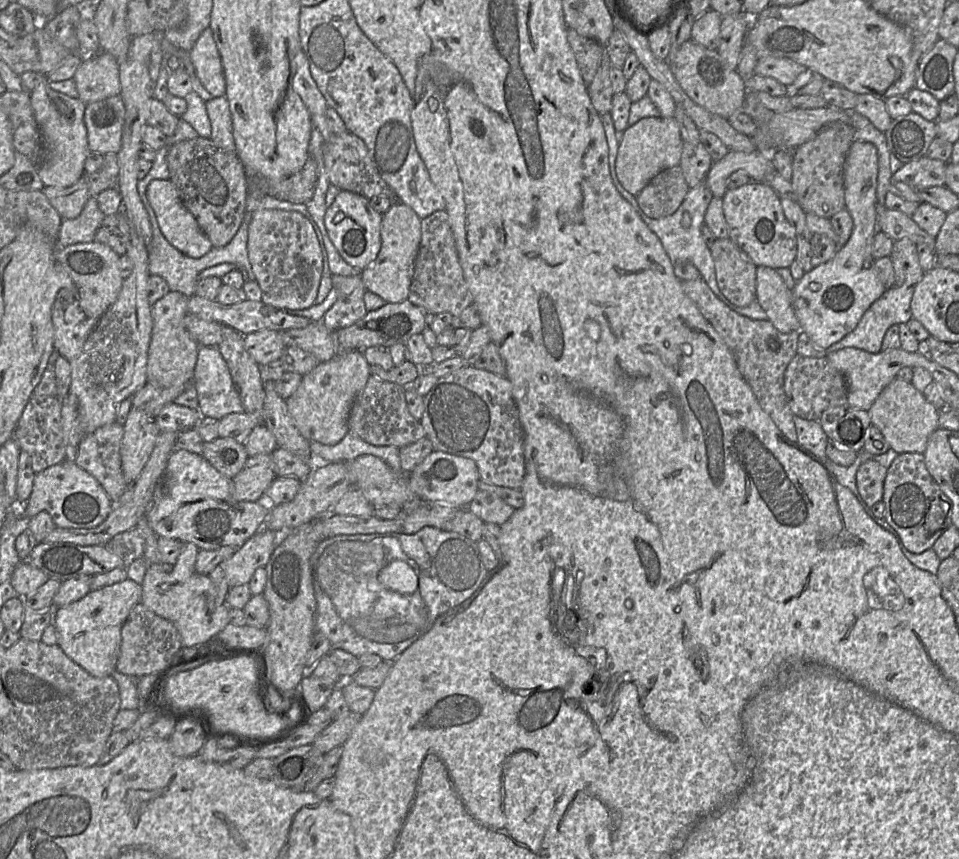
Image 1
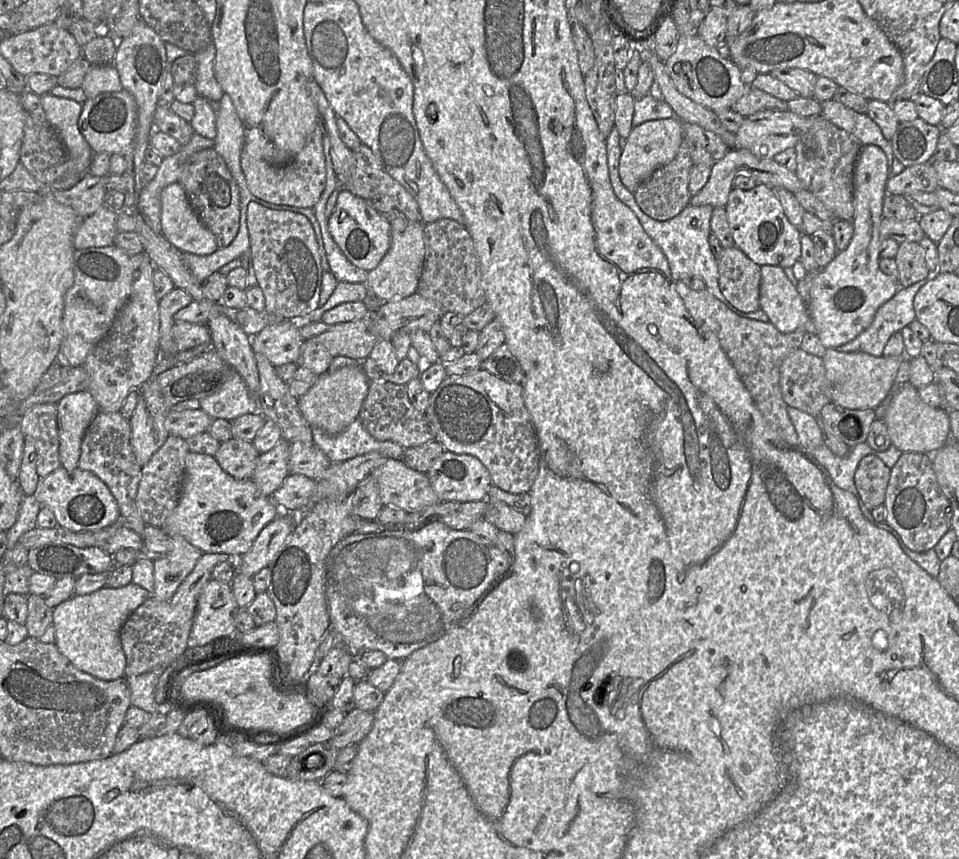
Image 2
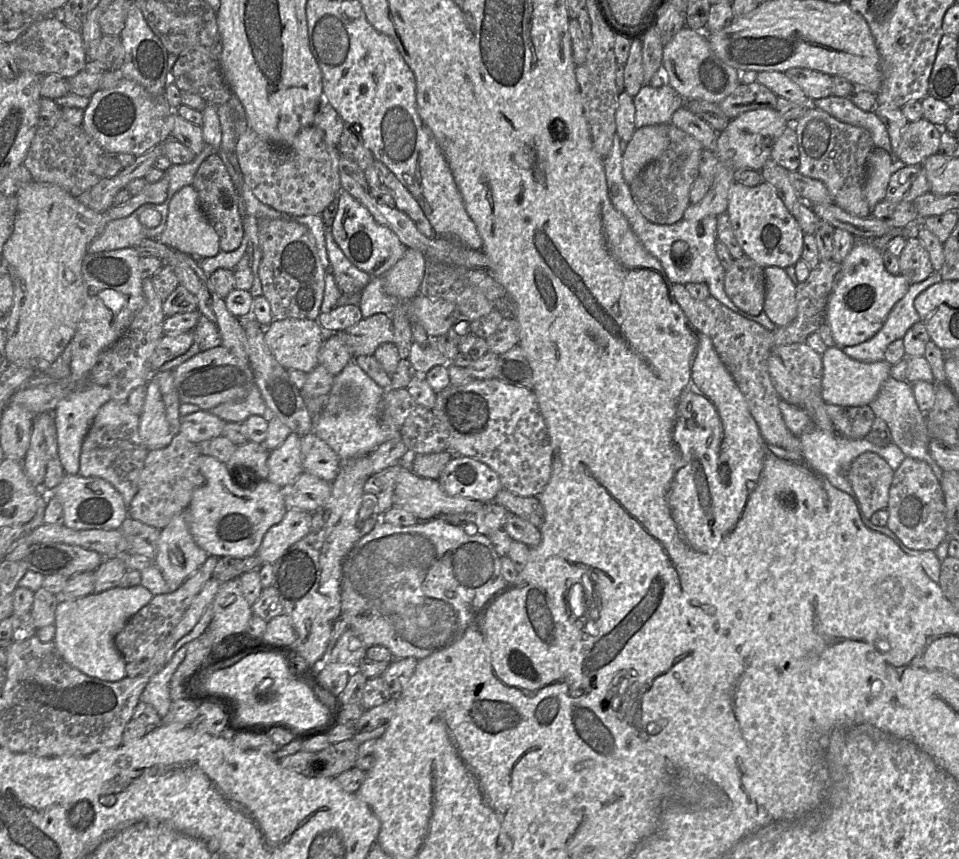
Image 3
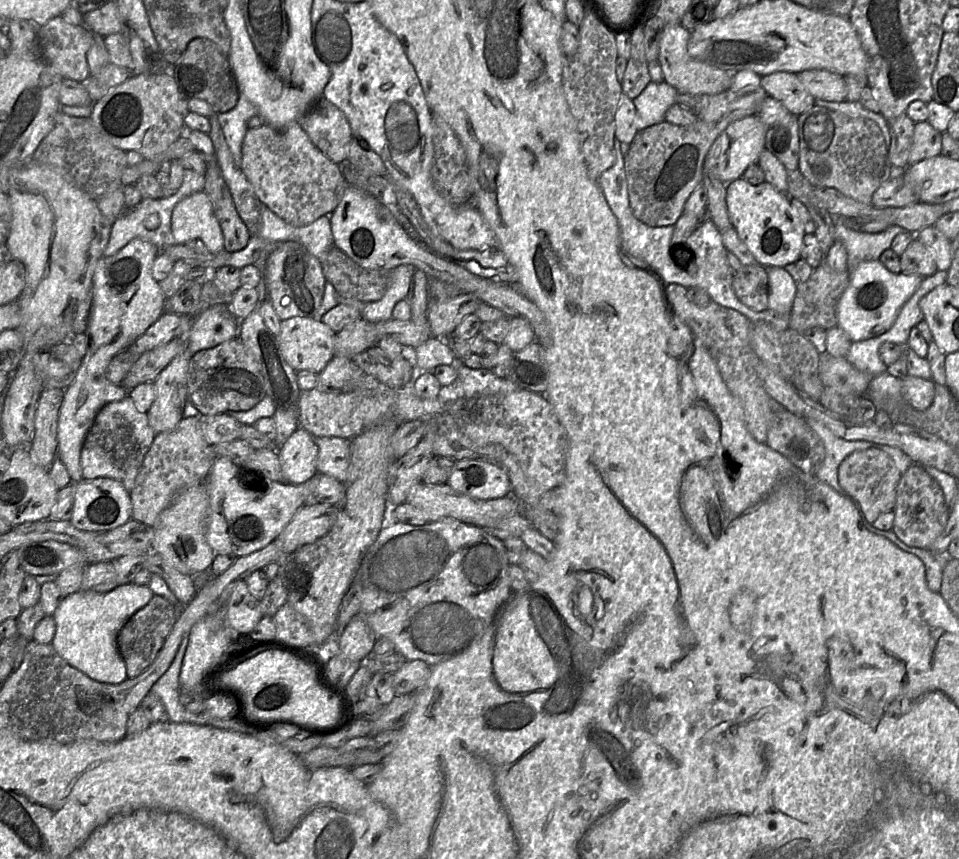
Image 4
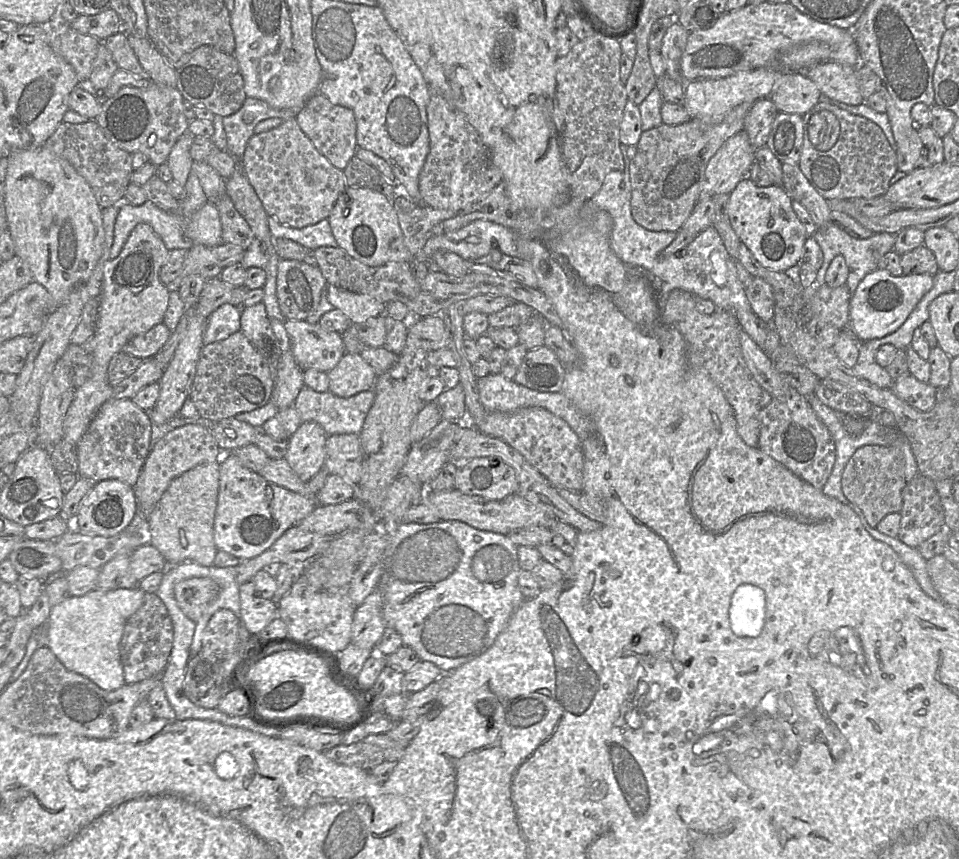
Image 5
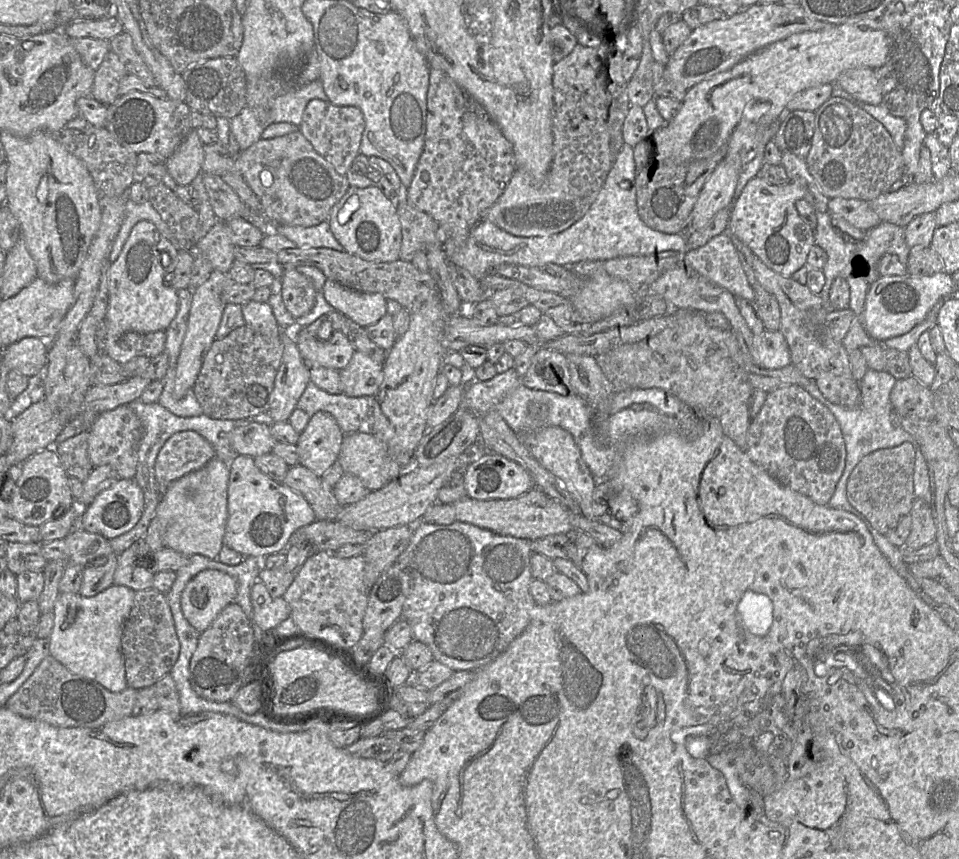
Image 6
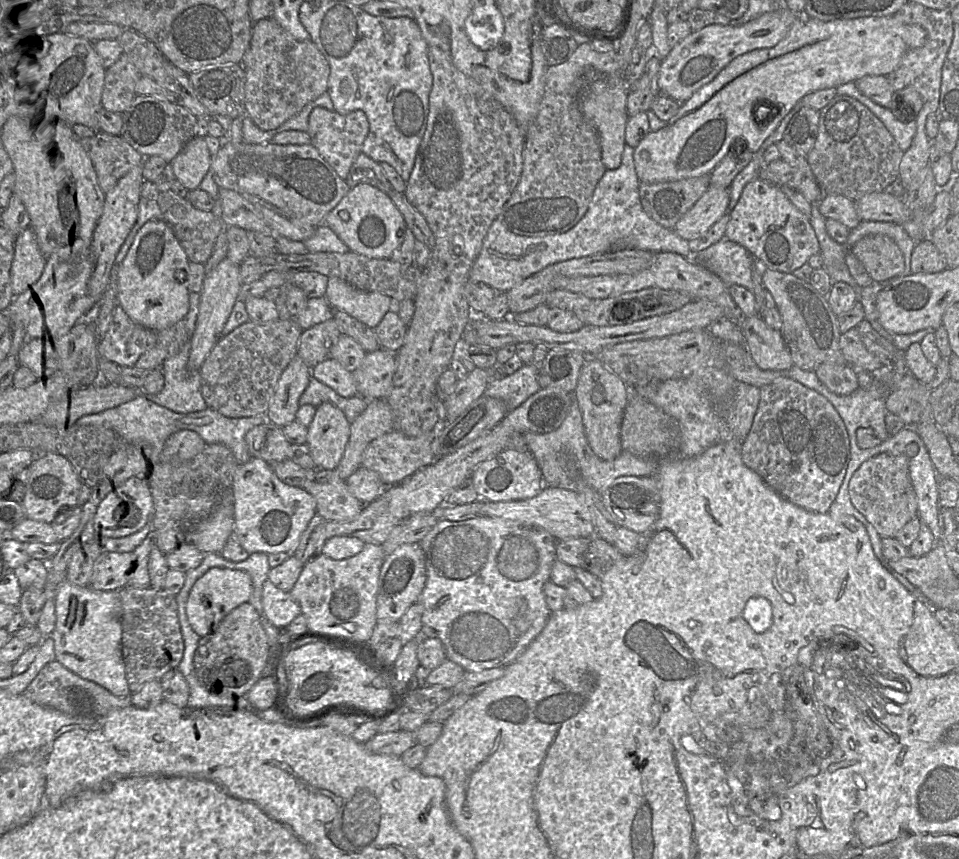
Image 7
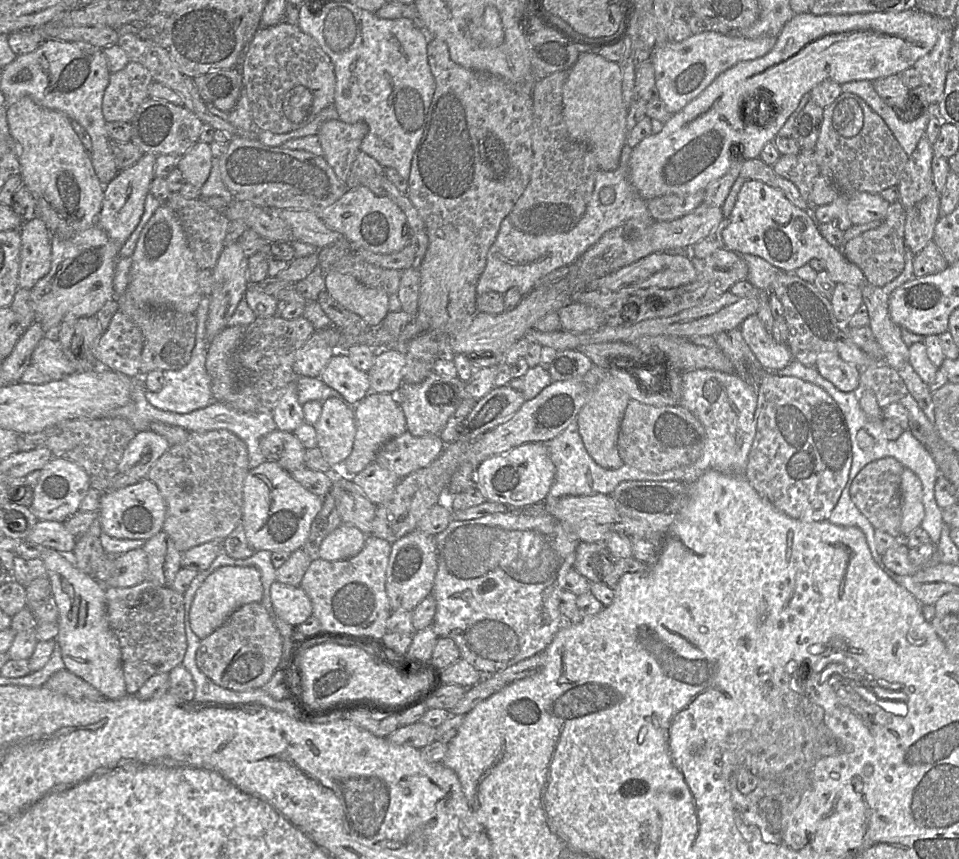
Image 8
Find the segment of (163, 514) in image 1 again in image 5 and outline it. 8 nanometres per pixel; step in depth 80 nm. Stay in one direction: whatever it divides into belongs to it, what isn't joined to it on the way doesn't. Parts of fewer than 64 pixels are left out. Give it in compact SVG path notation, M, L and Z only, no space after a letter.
M228 453L219 459L219 491L214 517L213 537L218 550L231 553L240 560L253 558L268 549L287 529L298 524L318 505L316 495L324 486L329 472L322 468L307 485L310 495L302 495L266 480L245 467L236 456Z

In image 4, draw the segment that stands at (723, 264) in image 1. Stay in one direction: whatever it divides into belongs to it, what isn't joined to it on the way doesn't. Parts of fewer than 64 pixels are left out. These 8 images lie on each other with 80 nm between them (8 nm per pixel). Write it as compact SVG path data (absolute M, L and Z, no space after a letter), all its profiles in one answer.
M743 265L734 272L732 287L737 298L755 312L768 310L769 281L766 267Z

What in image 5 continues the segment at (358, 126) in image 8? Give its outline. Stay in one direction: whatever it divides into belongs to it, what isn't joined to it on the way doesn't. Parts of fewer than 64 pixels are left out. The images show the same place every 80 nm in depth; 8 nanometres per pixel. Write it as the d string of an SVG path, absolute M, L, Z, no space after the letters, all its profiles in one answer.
M315 93L297 113L295 120L314 147L338 169L346 167L357 150L356 119L347 107L333 104L321 93Z

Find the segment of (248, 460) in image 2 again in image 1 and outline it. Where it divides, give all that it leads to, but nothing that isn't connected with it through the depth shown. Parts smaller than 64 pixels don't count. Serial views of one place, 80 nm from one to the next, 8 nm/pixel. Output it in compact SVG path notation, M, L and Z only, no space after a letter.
M232 438L205 442L201 455L222 475L232 479L244 467L249 455L244 444Z

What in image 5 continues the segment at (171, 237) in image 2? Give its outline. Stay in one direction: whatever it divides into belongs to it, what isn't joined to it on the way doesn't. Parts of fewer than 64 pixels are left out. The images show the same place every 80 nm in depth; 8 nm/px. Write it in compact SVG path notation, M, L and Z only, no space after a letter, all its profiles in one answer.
M208 201L185 220L184 234L194 244L215 247L223 243L220 216L215 204Z

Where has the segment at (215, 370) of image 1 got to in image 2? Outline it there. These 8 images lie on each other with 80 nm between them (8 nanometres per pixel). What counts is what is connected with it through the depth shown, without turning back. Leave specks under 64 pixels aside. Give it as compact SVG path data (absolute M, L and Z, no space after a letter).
M230 367L220 388L199 403L201 410L213 419L231 421L244 414L262 413L258 397L248 390L241 376Z

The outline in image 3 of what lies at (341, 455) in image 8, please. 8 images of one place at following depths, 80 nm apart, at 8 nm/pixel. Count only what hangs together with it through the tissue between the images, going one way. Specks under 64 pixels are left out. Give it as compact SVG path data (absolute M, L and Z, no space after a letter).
M291 433L269 454L267 481L281 487L293 483L304 472L301 459L301 437Z

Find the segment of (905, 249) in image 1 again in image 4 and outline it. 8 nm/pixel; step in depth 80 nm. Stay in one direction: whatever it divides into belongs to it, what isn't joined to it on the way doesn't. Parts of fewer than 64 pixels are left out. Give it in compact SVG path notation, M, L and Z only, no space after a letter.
M915 238L900 256L902 274L917 275L923 279L933 276L937 265L932 252Z

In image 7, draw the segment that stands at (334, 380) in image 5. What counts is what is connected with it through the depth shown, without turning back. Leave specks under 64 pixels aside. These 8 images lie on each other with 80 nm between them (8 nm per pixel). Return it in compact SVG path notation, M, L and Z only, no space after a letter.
M382 347L367 352L362 363L352 371L358 396L366 400L384 399L392 389L396 371L396 354Z

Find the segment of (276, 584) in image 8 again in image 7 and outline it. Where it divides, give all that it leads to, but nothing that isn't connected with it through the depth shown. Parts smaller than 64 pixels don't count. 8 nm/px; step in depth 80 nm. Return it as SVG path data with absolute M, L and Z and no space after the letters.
M268 579L263 583L262 606L266 618L278 628L285 628L301 614L301 607L290 592L277 588Z

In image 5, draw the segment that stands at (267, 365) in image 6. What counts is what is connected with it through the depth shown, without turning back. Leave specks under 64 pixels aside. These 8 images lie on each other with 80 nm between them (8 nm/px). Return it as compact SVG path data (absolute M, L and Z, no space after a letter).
M238 331L202 348L189 393L199 416L211 421L235 417L266 405L273 391L268 365L245 335Z

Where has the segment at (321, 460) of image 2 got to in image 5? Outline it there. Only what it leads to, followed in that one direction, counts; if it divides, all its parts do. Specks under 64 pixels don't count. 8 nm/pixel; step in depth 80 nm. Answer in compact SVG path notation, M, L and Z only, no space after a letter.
M358 434L328 436L325 443L324 467L329 474L340 476L356 486L362 472L363 453Z

